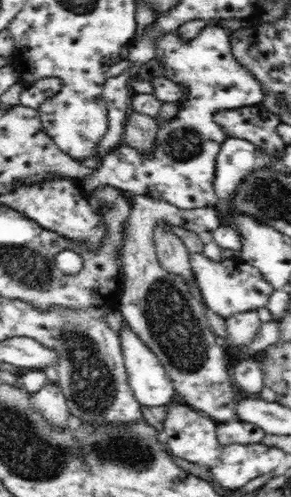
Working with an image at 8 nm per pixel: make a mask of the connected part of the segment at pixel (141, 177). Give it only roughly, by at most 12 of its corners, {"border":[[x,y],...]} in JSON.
{"border":[[208,25],[156,45],[186,104],[151,151],[117,145],[86,193],[111,185],[183,210],[216,208],[219,109],[261,84]]}

